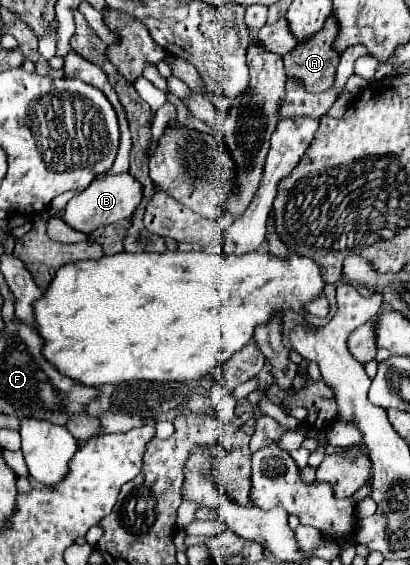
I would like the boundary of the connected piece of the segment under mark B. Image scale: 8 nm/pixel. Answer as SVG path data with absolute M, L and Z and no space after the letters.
M108 174L104 180L94 180L86 190L76 194L64 212L64 222L78 232L94 232L100 226L130 218L142 200L142 186L130 174Z

